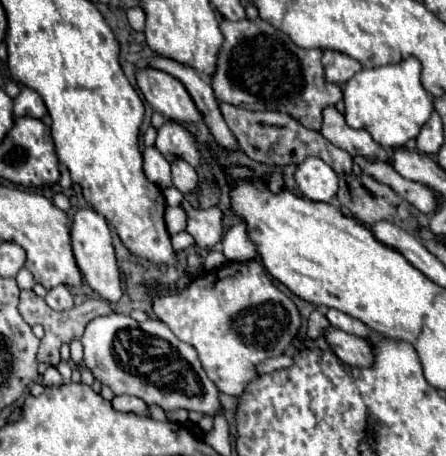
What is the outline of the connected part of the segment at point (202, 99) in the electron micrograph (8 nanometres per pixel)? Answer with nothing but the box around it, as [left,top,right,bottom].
[152,57,238,153]

